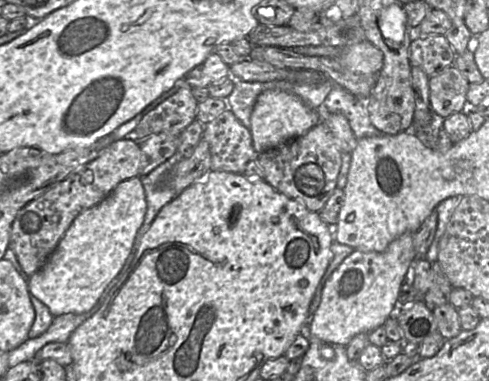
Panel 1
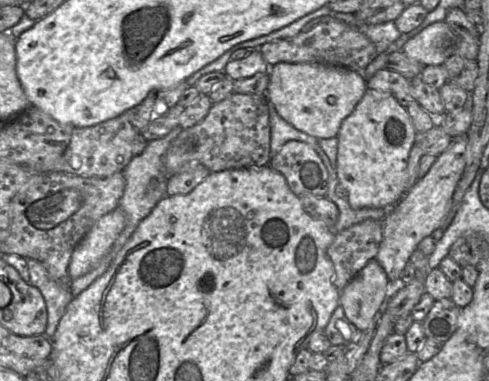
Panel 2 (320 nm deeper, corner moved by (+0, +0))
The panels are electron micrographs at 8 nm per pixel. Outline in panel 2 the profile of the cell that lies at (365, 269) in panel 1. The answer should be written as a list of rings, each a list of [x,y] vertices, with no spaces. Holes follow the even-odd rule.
[[[467,133],[454,137],[450,146],[436,158],[428,173],[417,180],[382,220],[383,239],[375,259],[384,269],[390,283],[400,279],[419,243],[442,226],[465,168],[467,143]]]

